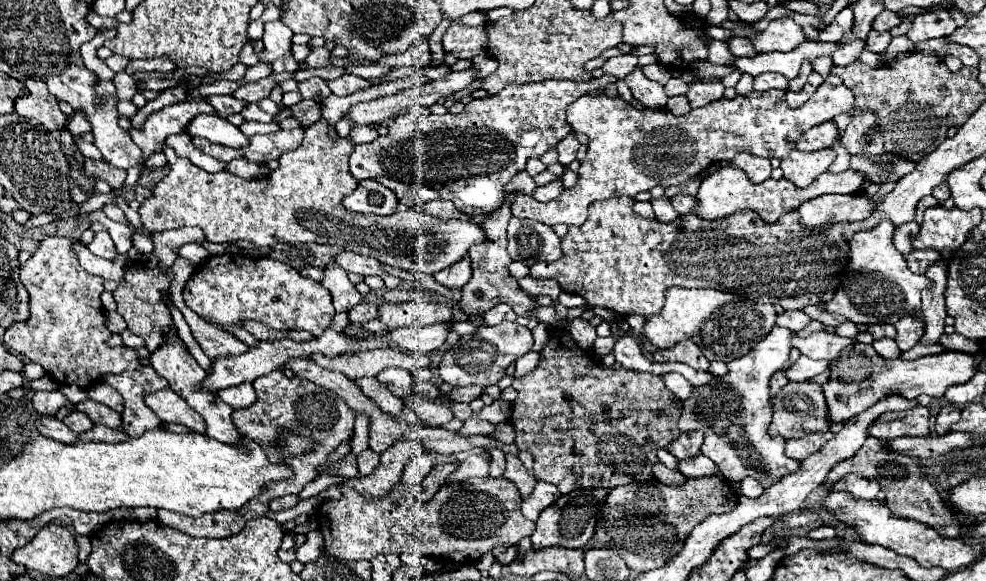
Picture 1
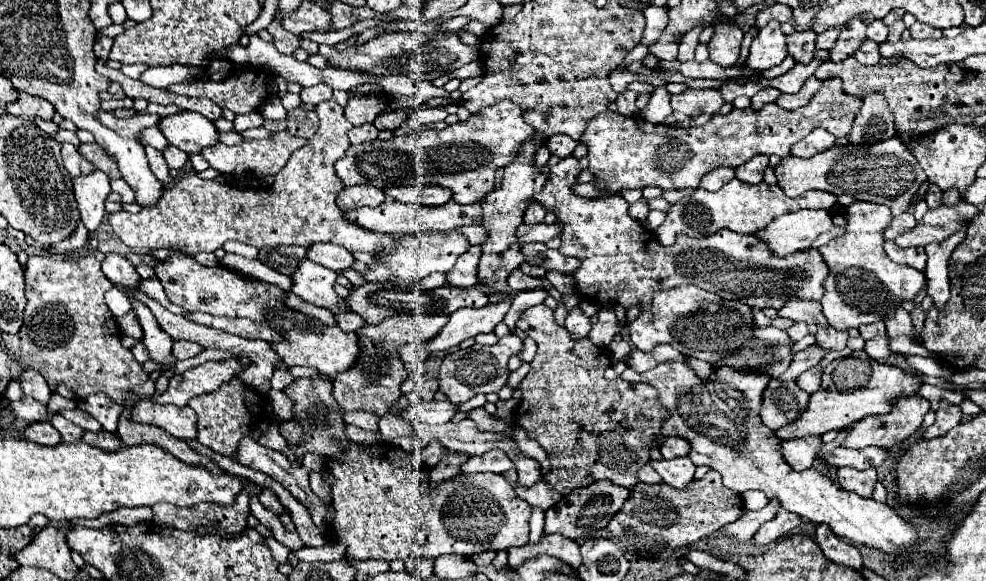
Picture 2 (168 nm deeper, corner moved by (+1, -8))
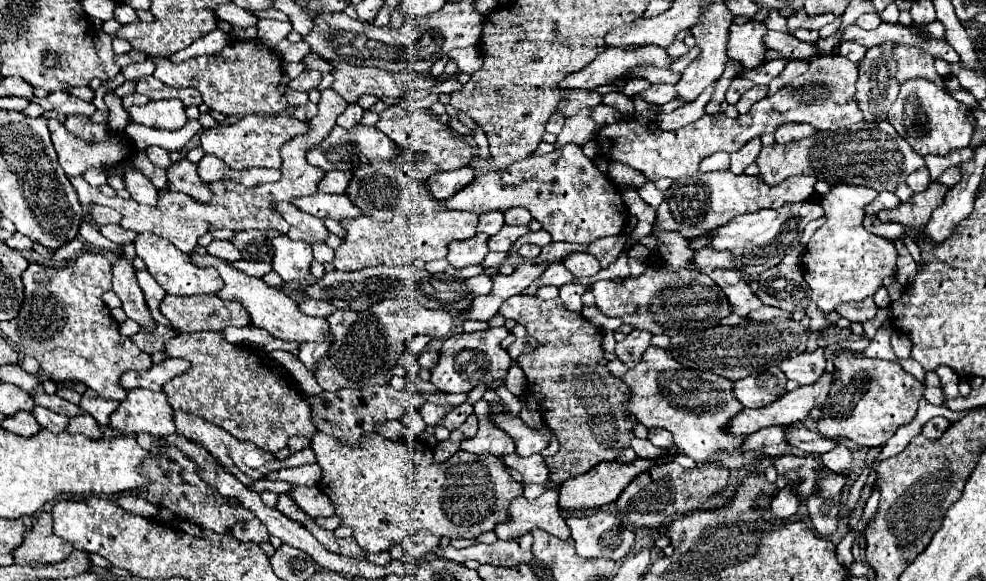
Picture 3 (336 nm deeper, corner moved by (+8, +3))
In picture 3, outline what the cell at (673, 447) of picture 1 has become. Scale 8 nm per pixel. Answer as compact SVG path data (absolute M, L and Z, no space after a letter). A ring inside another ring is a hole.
M650 429L648 441L660 449L668 449L672 445L672 437L670 437L670 433L666 433L666 429Z

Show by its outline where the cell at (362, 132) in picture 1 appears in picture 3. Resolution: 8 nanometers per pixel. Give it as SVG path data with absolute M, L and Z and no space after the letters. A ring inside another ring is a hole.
M354 103L354 105L348 105L346 111L338 117L338 125L350 129L350 127L354 127L354 125L360 121L362 113L364 113L364 109L362 109L360 105L356 105L356 103Z

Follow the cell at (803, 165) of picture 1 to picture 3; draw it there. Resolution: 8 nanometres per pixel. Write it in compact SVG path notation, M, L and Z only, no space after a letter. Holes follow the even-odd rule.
M882 121L864 123L858 129L816 131L802 141L790 141L786 145L772 143L768 147L762 147L756 165L758 177L770 187L792 175L812 175L818 181L826 181L830 185L850 183L894 193L900 179L906 181L912 171L924 167L924 159L914 153L914 149L910 149L910 145L896 133L896 129L888 121Z

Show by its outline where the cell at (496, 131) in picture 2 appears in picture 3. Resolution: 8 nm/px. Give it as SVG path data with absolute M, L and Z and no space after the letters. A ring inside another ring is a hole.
M354 125L350 129L344 127L334 127L330 131L330 135L316 145L314 149L310 149L310 153L306 153L306 161L310 161L310 165L320 167L324 171L354 171L358 169L358 165L366 165L372 159L384 159L384 161L392 161L398 155L398 147L376 127L366 127L366 125Z

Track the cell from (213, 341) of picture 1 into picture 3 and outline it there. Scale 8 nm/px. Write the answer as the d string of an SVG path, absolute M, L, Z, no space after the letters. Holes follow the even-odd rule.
M158 325L154 331L144 331L140 329L138 333L132 335L132 341L144 351L144 353L156 353L156 351L164 351L164 345L168 339L172 339L176 333L174 329L166 327L166 325Z

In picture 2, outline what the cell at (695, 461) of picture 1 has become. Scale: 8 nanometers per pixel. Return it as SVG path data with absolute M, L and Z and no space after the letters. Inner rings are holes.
M685 456L685 458L673 458L673 460L659 460L659 462L649 462L659 476L663 478L665 484L673 488L685 488L695 474L695 464Z

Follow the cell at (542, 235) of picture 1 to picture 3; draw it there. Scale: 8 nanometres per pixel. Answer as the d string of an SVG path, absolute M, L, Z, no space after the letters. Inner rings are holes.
M572 253L564 259L564 265L574 273L574 277L592 277L602 269L598 259L588 253Z

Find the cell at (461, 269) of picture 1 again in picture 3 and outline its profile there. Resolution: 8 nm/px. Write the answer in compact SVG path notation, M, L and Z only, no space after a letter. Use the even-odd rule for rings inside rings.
M476 233L474 237L466 241L452 241L448 249L448 261L454 267L466 267L466 265L478 265L488 253L488 235L486 233Z

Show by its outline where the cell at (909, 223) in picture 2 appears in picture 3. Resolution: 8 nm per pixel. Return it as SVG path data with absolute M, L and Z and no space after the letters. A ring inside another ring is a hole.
M880 193L870 205L866 205L866 213L878 215L878 211L882 211L882 209L896 209L898 203L900 203L900 199L894 193Z

